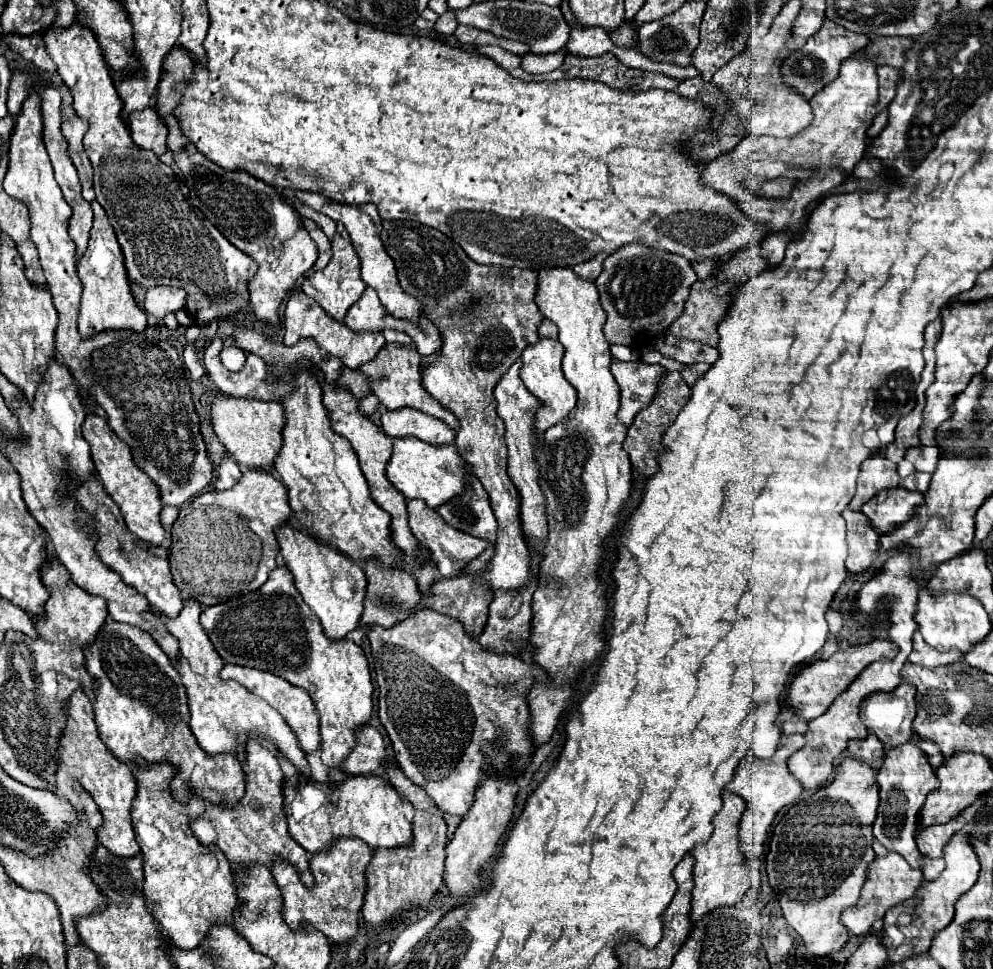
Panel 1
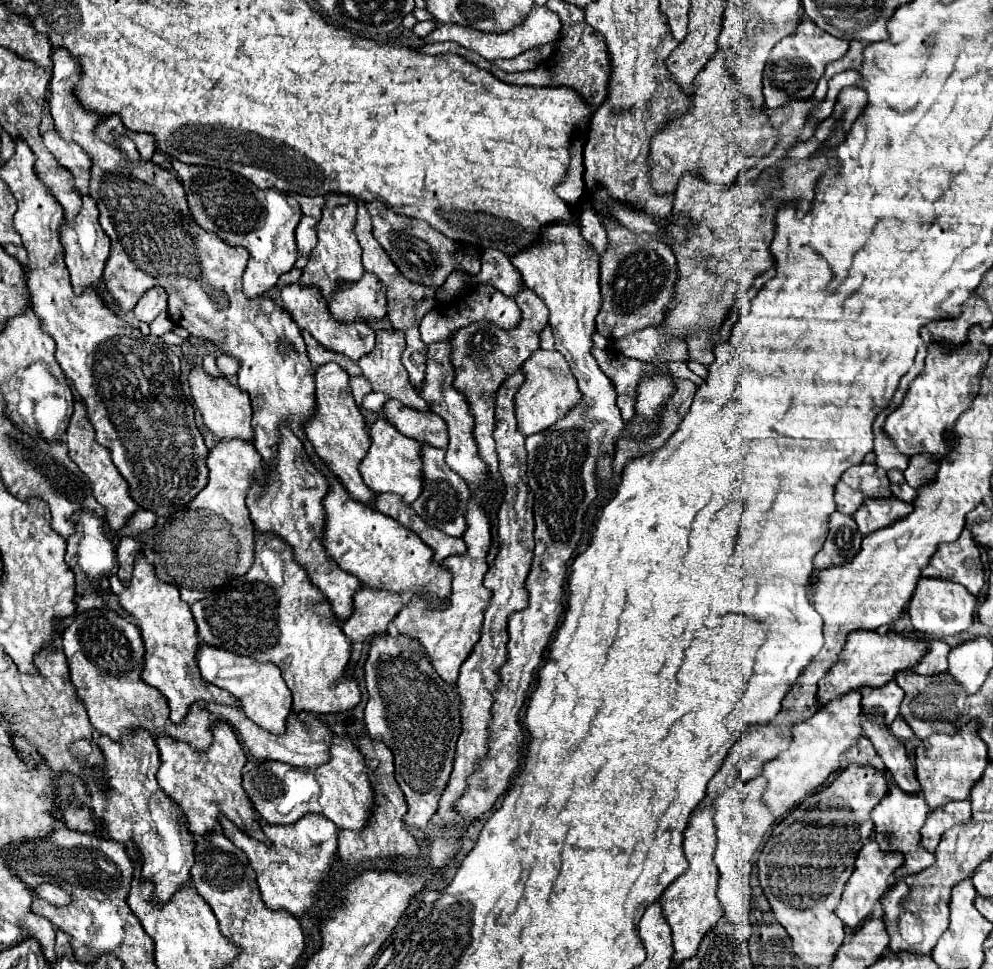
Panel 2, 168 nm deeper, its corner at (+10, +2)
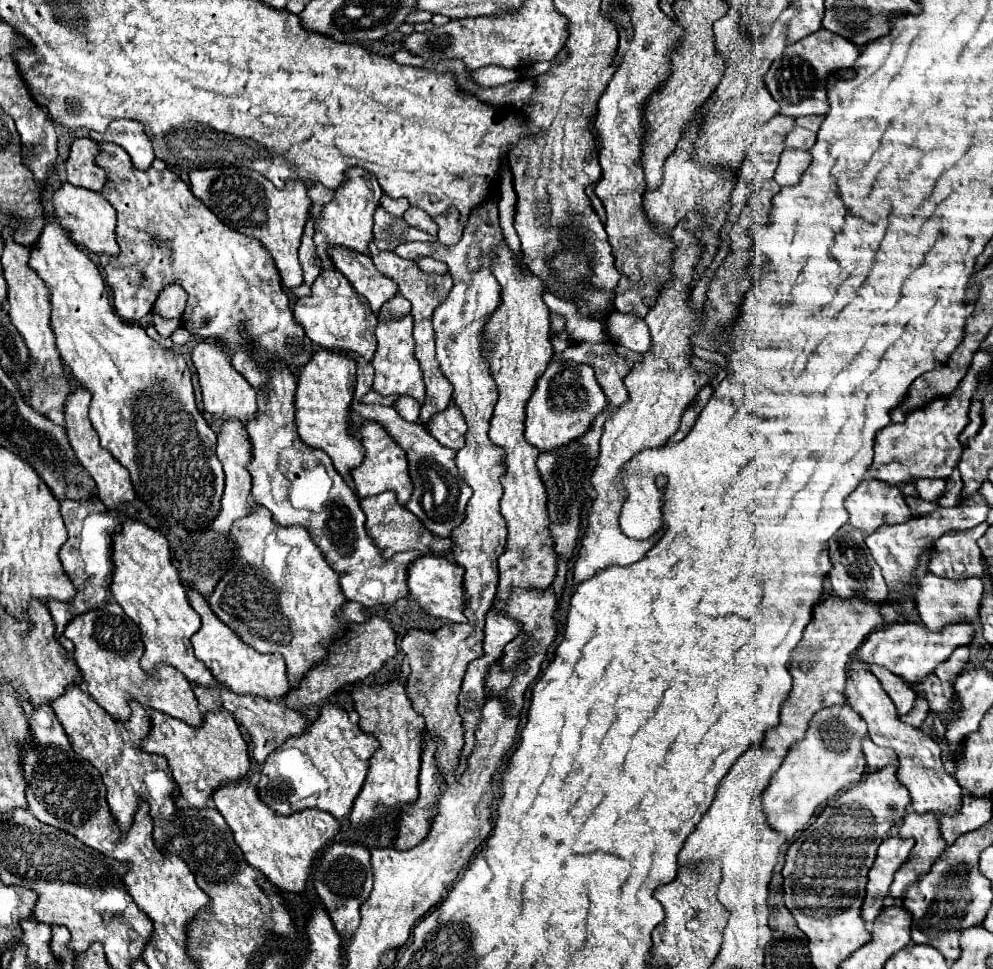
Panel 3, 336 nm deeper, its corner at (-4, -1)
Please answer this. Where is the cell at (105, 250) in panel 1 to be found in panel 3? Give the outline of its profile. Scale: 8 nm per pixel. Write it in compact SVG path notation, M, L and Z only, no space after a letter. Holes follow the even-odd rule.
M64 183L56 193L54 193L54 213L58 215L60 223L64 229L70 231L70 237L76 245L82 245L94 255L118 255L118 245L116 245L116 211L114 207L96 191L88 191L82 187L74 187L70 183Z

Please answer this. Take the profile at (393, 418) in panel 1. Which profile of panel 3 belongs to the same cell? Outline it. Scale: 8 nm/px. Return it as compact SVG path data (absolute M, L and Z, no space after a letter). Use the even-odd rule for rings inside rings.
M450 403L444 411L438 411L436 415L432 415L426 429L434 439L438 439L442 445L450 449L458 451L460 447L464 447L466 421L454 403Z

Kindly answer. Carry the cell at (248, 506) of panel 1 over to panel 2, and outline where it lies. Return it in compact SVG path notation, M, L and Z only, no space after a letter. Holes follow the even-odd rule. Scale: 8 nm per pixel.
M220 440L206 458L208 466L208 484L206 488L184 508L176 520L164 524L156 536L154 536L154 548L152 548L152 564L158 572L158 578L164 582L170 582L178 588L180 598L184 602L194 604L202 596L208 594L208 590L222 586L232 576L242 576L248 572L248 568L254 562L254 526L248 516L246 508L246 492L252 484L252 480L264 480L266 472L262 468L262 456L258 456L254 444L246 444L244 440Z

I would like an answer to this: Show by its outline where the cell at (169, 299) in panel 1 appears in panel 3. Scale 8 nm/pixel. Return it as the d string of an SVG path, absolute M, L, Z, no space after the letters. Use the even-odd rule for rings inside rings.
M172 285L172 287L162 289L162 293L158 295L152 315L174 319L184 313L184 307L186 307L186 291L180 285Z

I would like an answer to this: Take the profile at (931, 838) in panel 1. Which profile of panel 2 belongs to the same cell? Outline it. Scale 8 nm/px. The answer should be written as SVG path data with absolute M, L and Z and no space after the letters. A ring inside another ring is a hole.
M970 800L951 801L930 812L926 824L922 826L922 846L930 852L936 850L940 838L954 825L967 822L972 816Z

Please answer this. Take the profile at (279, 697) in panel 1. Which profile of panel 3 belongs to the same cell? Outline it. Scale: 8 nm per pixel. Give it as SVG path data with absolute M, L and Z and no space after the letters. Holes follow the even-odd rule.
M188 589L188 599L190 599L190 605L194 607L194 611L202 617L202 627L192 637L194 655L212 671L212 675L218 683L226 685L230 691L234 691L238 695L248 693L248 695L254 695L254 697L266 699L266 701L282 701L292 691L284 657L260 655L258 651L252 651L252 647L248 647L246 643L240 643L240 639L236 639L236 635L232 635L232 631L228 631L228 627L224 627L224 623L220 623L216 619L212 609L208 607L208 601L200 593Z

